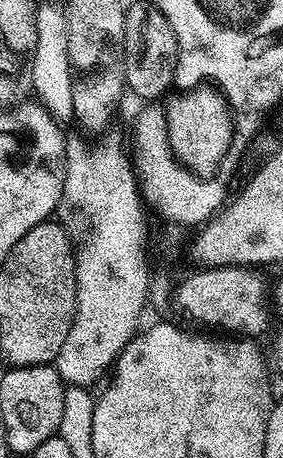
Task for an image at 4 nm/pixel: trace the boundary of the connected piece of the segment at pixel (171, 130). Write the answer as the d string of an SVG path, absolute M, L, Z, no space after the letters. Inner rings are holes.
M204 85L175 96L165 105L167 139L176 161L199 180L214 178L222 168L234 137L234 114L226 97L214 86Z

